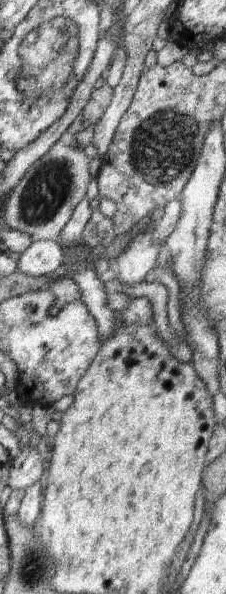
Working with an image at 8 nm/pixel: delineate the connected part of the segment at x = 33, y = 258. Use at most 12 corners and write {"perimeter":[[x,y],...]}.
{"perimeter":[[55,240],[31,242],[18,271],[42,277],[56,272],[65,254]]}

